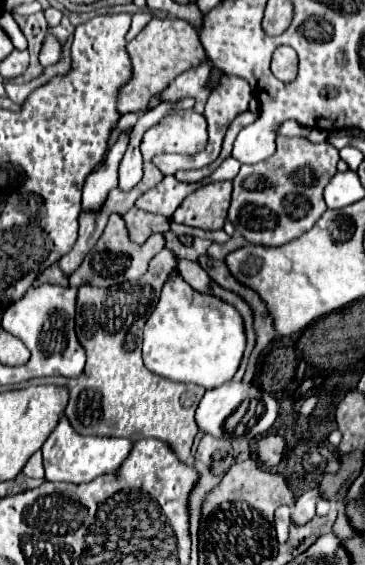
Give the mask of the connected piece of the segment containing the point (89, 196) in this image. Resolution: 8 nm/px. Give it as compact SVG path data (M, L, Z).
M131 130L127 132L121 132L117 142L109 148L103 164L99 166L99 170L91 172L85 180L85 186L83 186L83 210L97 210L103 206L109 190L117 188L117 168L119 168L119 162L129 146L129 134Z

